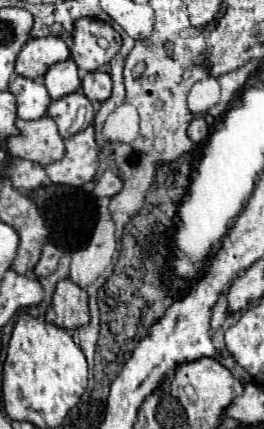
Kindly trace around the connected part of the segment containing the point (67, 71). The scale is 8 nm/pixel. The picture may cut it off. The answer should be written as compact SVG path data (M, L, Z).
M73 59L61 61L51 65L51 69L45 73L43 83L51 95L51 99L61 99L63 95L75 93L81 87L81 75Z

